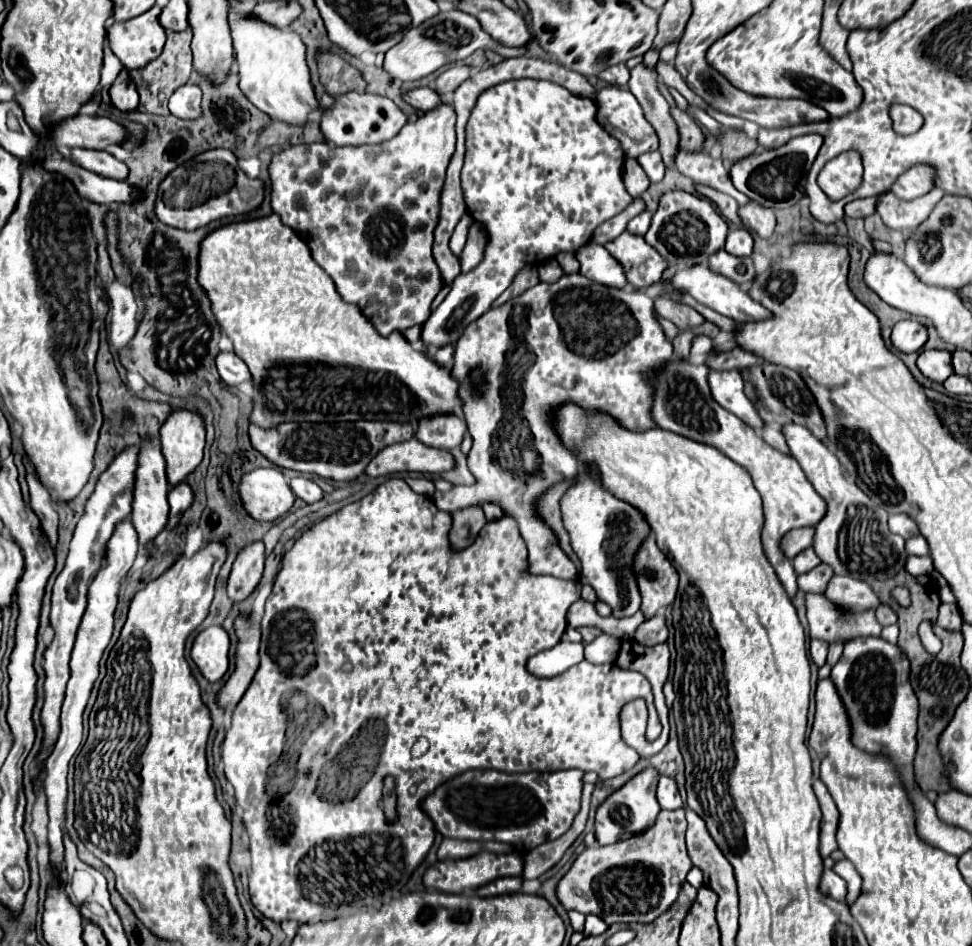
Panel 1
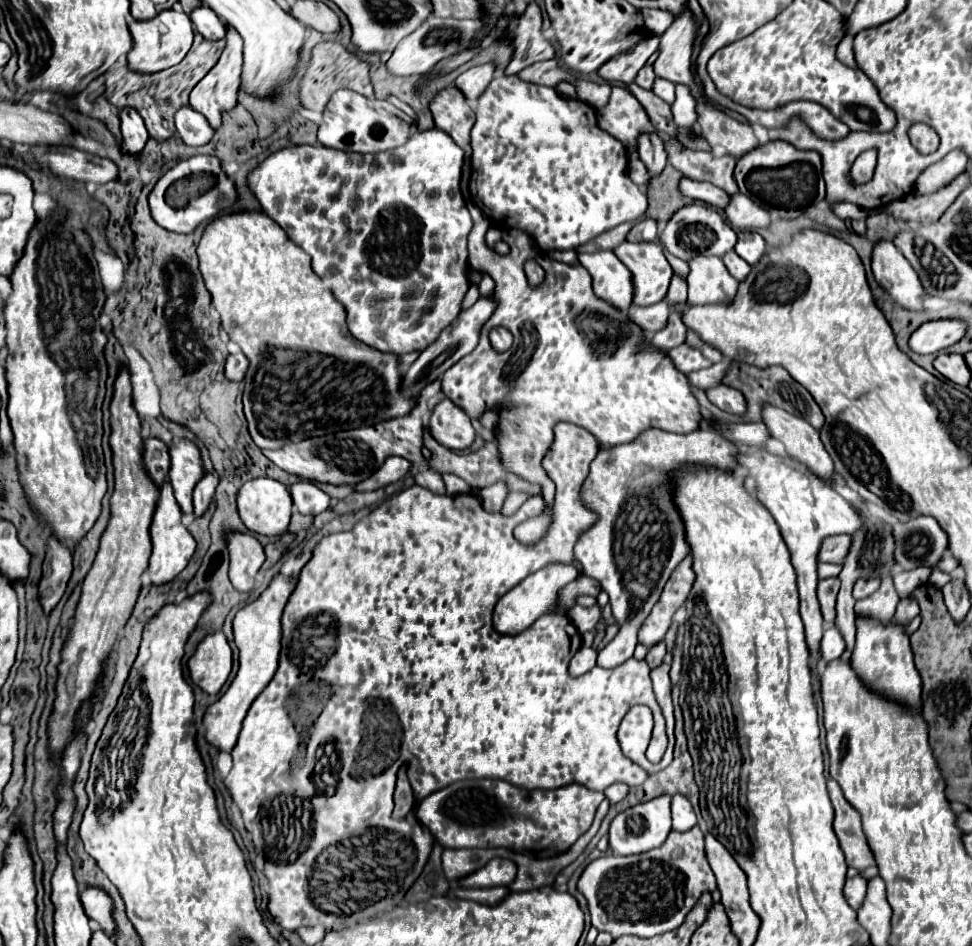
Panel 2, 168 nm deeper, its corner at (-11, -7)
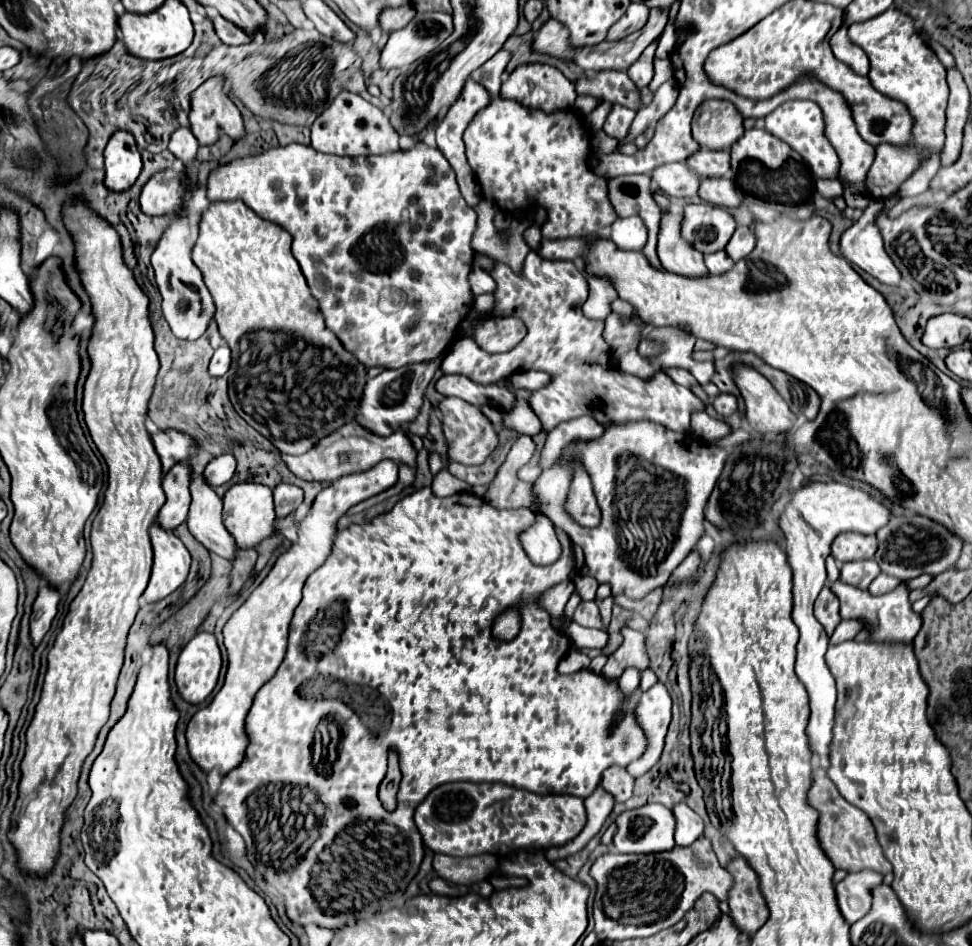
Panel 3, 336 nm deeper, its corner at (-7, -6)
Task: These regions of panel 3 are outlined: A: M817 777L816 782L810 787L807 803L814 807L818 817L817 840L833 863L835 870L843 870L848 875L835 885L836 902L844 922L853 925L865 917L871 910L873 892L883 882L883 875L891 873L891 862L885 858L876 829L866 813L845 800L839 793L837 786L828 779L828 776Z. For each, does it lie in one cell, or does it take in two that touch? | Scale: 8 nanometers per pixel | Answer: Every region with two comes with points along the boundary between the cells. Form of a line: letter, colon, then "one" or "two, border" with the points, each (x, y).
A: two, border (848, 873), (862, 868), (871, 868), (883, 874)

